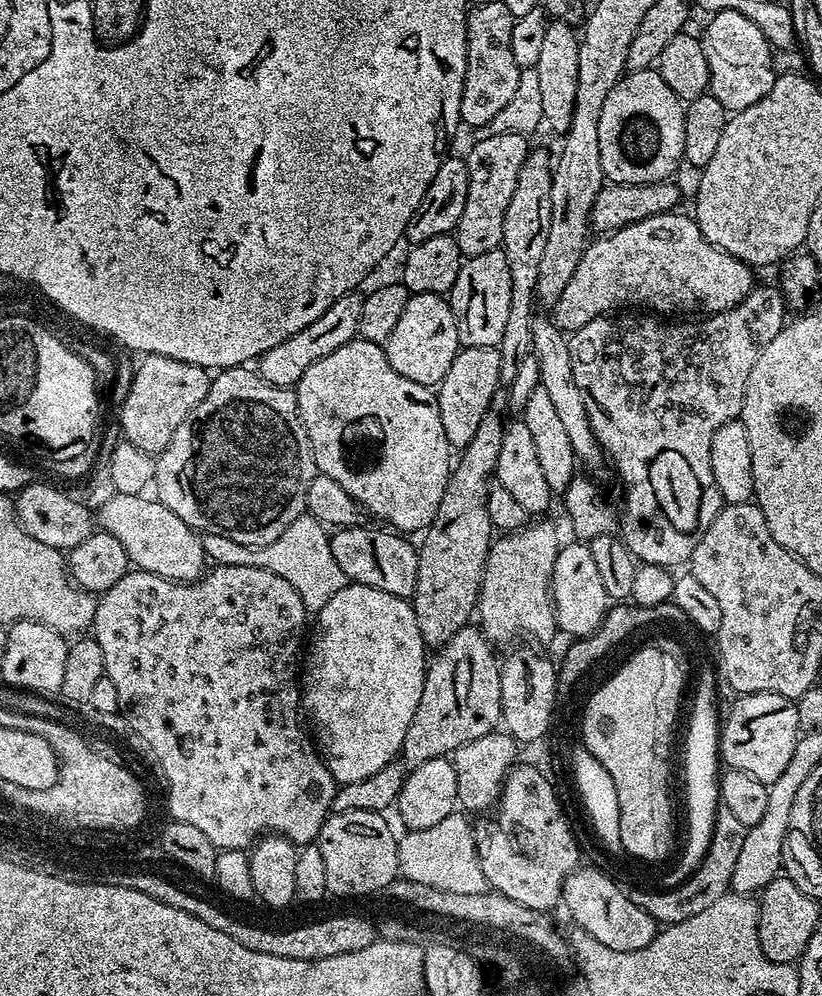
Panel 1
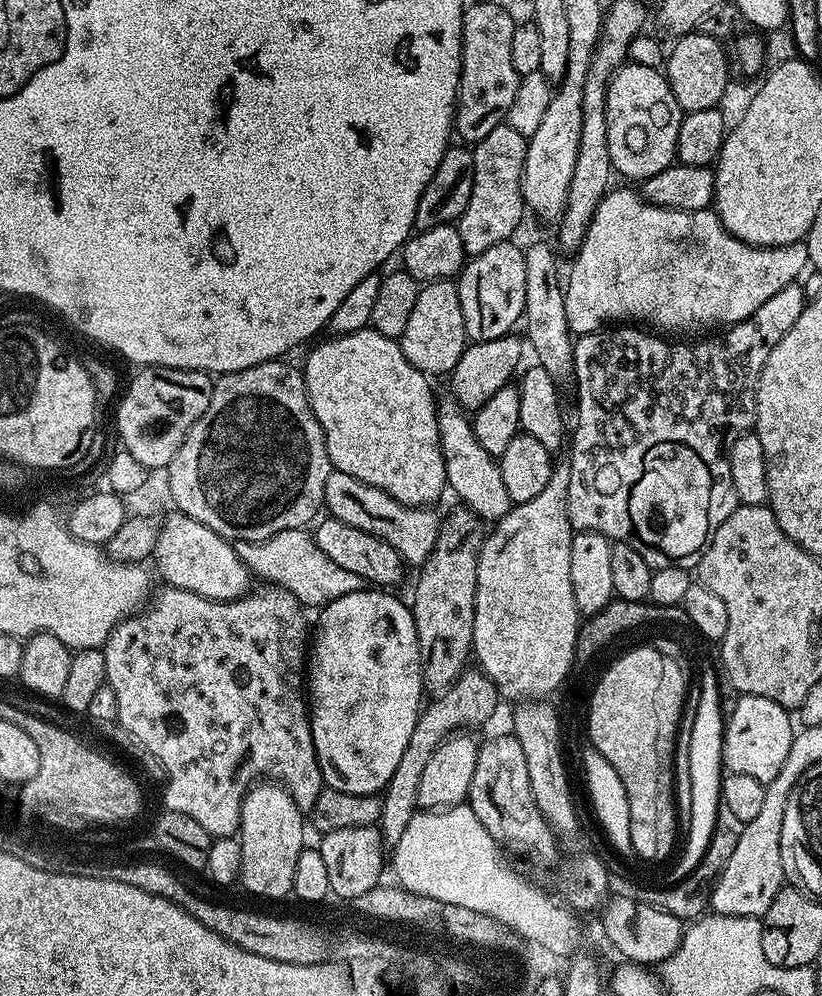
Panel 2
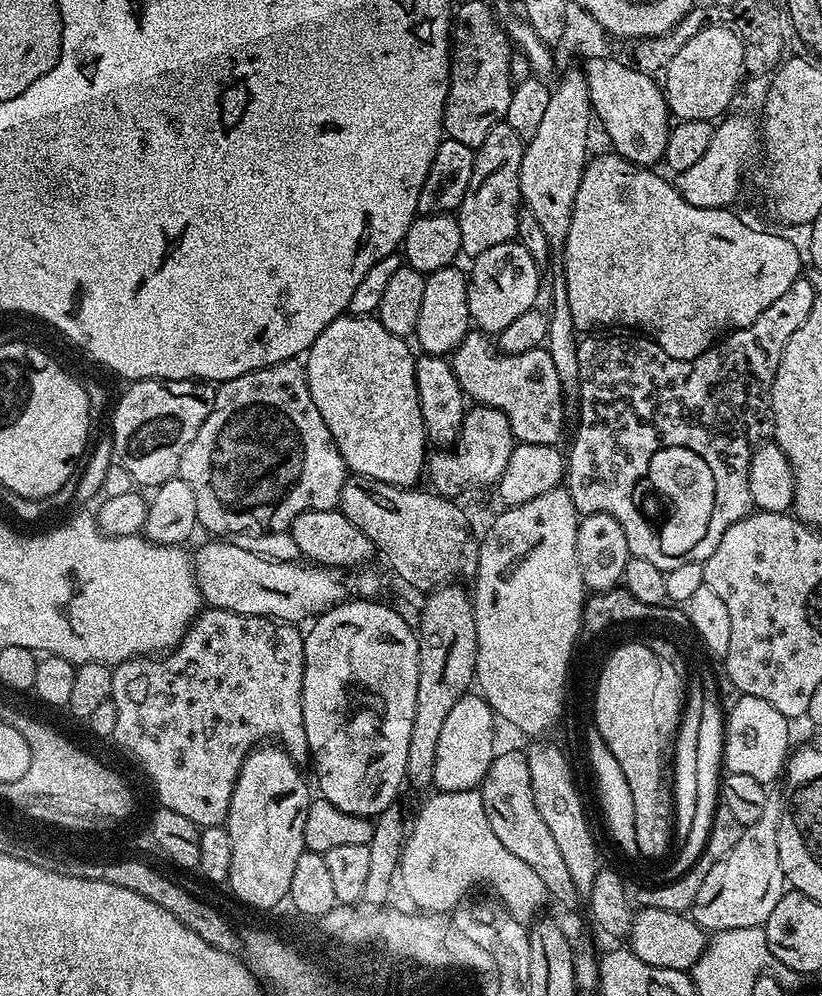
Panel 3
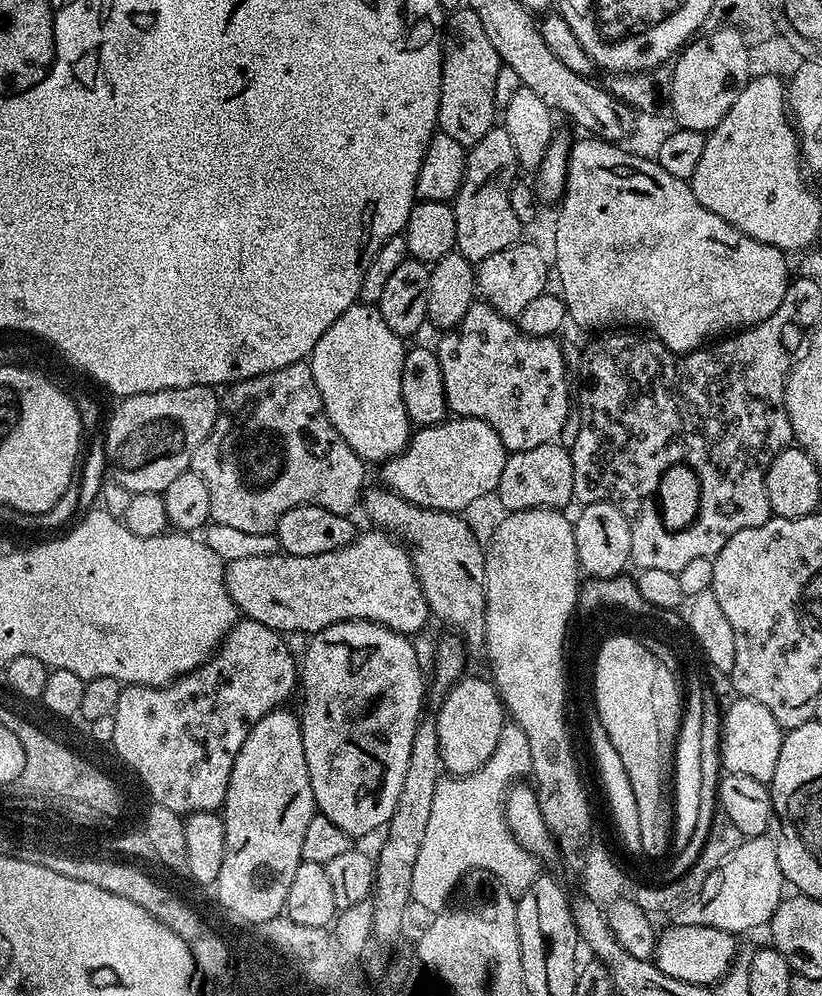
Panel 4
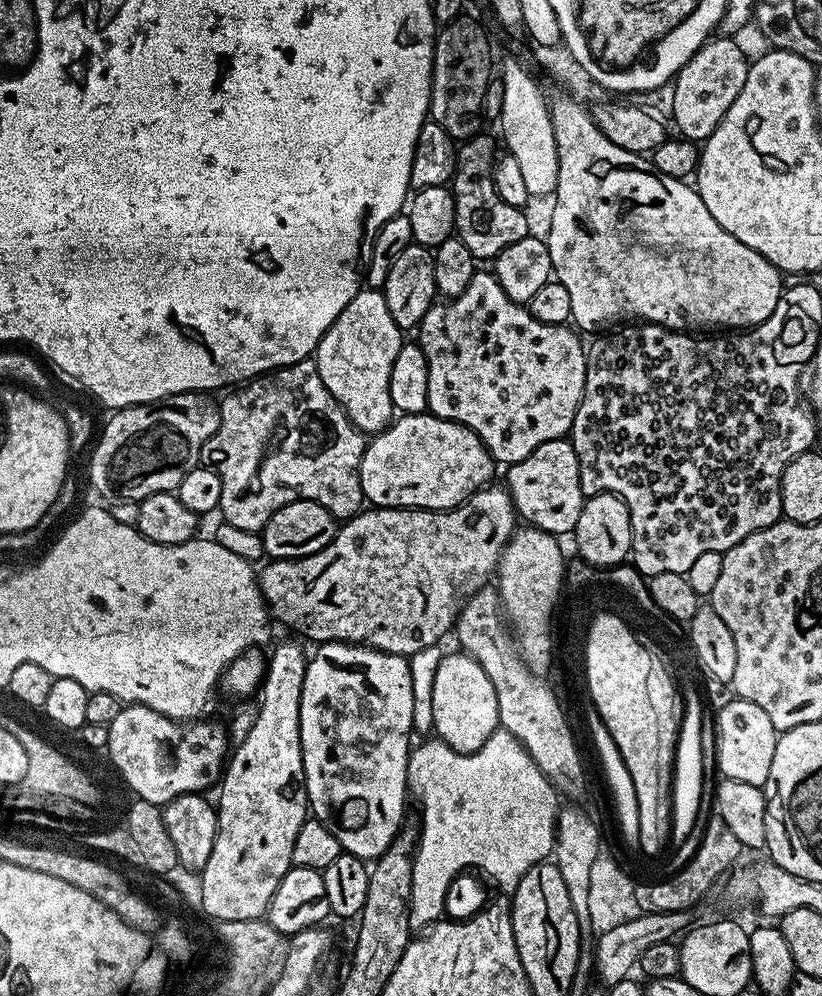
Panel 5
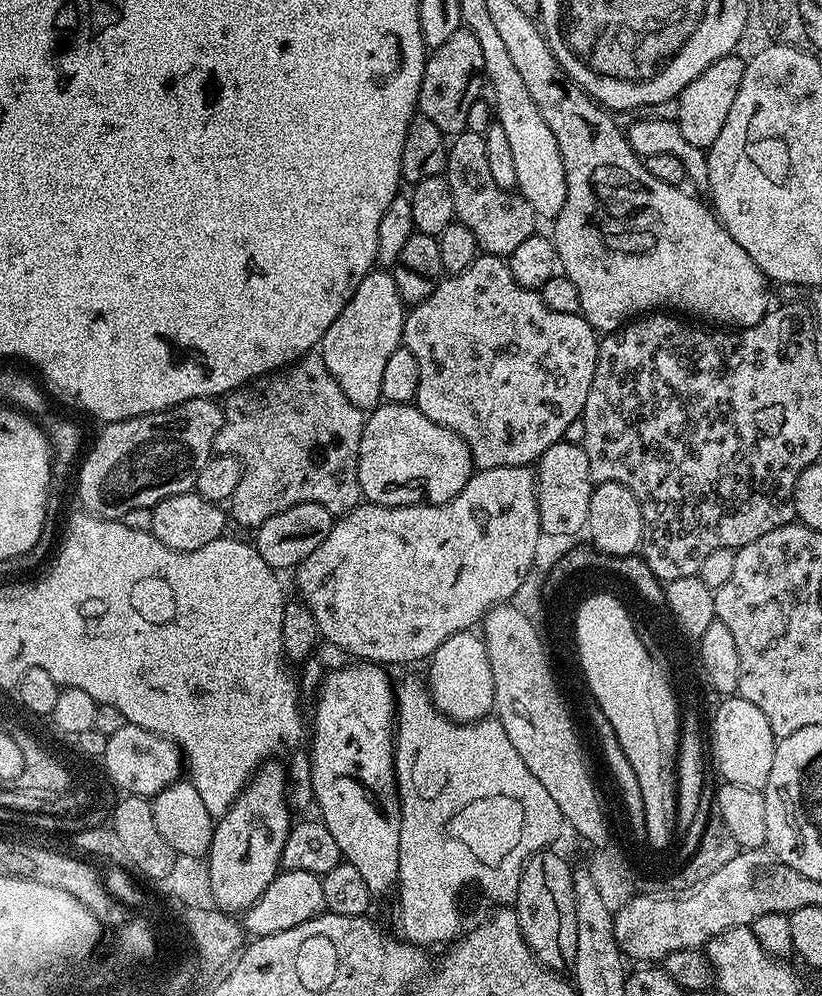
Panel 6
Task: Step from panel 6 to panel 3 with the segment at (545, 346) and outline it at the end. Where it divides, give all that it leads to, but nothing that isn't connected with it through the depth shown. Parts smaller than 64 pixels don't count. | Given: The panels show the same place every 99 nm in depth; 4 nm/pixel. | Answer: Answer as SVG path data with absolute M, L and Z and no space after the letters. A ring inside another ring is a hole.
M479 330L469 331L451 353L450 363L465 397L476 404L502 410L519 443L559 445L566 421L564 392L547 347L526 350L526 354L501 354L493 341L491 344L488 340L491 339Z

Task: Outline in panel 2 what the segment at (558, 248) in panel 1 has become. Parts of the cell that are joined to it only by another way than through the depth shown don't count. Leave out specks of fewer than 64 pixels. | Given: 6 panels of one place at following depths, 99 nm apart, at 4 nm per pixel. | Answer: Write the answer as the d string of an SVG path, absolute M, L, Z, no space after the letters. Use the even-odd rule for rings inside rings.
M582 112L581 140L578 142L577 161L574 162L573 177L570 179L569 196L566 198L564 212L558 221L555 243L560 243L561 253L575 253L584 240L586 230L600 199L613 183L614 169L608 153L606 138L606 112Z

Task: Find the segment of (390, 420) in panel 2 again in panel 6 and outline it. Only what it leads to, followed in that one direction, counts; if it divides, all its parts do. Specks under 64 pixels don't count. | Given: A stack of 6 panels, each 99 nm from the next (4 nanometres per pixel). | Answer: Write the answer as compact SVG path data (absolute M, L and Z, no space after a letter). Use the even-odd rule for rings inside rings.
M373 270L358 282L354 298L346 302L342 314L330 322L330 330L320 339L318 351L326 362L326 370L334 374L334 382L342 386L342 394L354 406L371 410L382 400L382 374L394 350L402 347L406 305L398 294L391 271Z

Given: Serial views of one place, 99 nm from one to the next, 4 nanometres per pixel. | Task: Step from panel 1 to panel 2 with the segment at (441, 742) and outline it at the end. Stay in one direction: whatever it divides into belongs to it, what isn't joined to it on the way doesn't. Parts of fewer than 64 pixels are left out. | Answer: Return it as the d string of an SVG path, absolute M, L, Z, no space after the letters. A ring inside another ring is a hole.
M466 670L447 692L437 695L432 705L421 711L414 734L410 734L410 742L406 742L406 750L402 754L402 762L398 762L398 770L394 770L394 778L384 787L380 802L380 818L378 827L380 839L385 849L396 847L398 838L406 831L410 818L418 811L416 798L418 782L422 778L422 770L426 770L426 762L430 762L430 754L443 740L459 733L461 730L472 730L484 724L496 712L498 693L494 682L479 670Z

